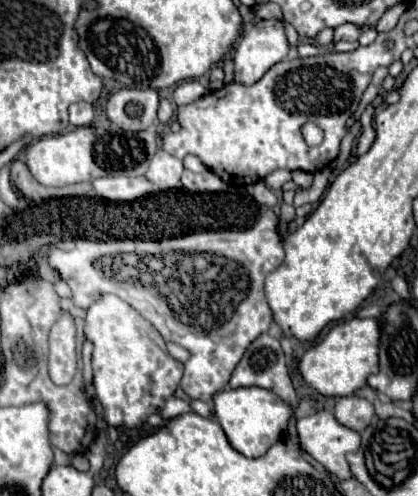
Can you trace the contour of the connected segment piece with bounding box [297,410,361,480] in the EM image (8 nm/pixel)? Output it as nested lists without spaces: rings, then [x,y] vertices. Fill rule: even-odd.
[[[321,410],[313,416],[305,416],[305,418],[297,420],[297,434],[299,434],[301,448],[309,456],[313,456],[317,462],[321,462],[331,474],[335,474],[339,480],[351,478],[351,470],[349,470],[349,464],[347,464],[345,456],[359,450],[361,436],[357,432],[353,432],[351,428],[345,428],[343,424],[339,424],[331,412]]]

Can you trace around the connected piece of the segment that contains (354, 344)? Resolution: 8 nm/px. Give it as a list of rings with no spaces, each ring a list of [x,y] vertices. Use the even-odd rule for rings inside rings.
[[[351,318],[341,324],[335,324],[325,334],[323,342],[311,348],[299,370],[305,382],[323,396],[351,396],[367,384],[367,378],[379,370],[379,338],[381,338],[381,320],[377,318]]]

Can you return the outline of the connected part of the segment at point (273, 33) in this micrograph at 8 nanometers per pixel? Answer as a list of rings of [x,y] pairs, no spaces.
[[[283,20],[255,22],[235,46],[235,82],[255,84],[273,64],[285,60],[287,52]]]

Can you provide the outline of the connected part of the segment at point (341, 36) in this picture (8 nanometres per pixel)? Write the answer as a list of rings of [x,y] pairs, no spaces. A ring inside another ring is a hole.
[[[343,24],[335,30],[335,36],[333,36],[333,42],[339,42],[339,40],[357,40],[361,36],[361,30],[355,26],[355,24]]]

